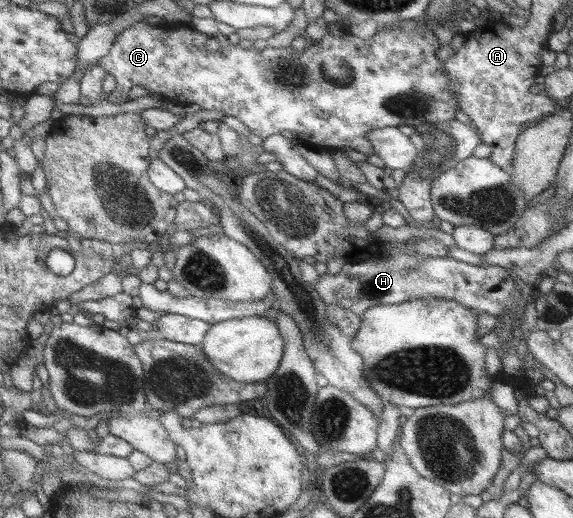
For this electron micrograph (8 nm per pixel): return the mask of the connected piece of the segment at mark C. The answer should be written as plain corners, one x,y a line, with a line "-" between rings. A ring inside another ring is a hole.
142,21
133,27
128,27
114,43
113,49
105,56
98,65
105,66
117,79
116,89
108,96
108,99
115,104
127,103
131,101
131,91
135,87
143,87
154,93
159,93
163,97
171,97
173,103
177,105
187,105
197,103
201,109
215,109
223,111
225,116
237,117
239,121
243,122
248,127
251,134
259,136
264,139
273,134
281,134
283,131
290,131
296,133
299,143
307,145
311,148
320,149
320,147
332,147
334,151
341,150
342,147
349,147
361,153
370,156
373,155
372,146
368,141
368,133
373,129
381,129
383,127
401,127
410,126
414,129
424,124
437,124
454,121
458,106
458,99
454,94
454,89
450,86
450,77
444,72
443,61
435,56
440,43
438,42
435,34
427,28
427,26
420,21
398,22
394,27
389,29
379,29
378,32
369,40
362,40
354,36
351,32
345,38
334,36
327,33
321,41
315,41
313,45
306,47
303,51
298,51
290,47
282,47
277,49
275,47
267,46
263,50
257,50
254,47
250,49
243,49
237,45
233,36
224,35
221,32
215,35
208,36
202,32
198,32
195,28
188,26
179,29
163,29
160,25
151,25
147,21
-
207,39
215,39
219,42
220,49
217,51
207,50
205,42

